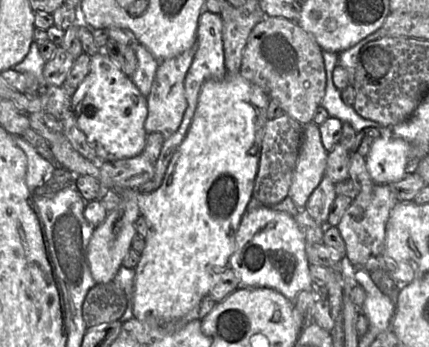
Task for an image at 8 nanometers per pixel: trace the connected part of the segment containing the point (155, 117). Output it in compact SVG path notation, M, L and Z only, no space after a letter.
M197 41L190 49L178 56L160 62L151 91L147 96L148 114L144 123L147 134L160 133L166 140L179 128L187 108L184 81L197 51Z

